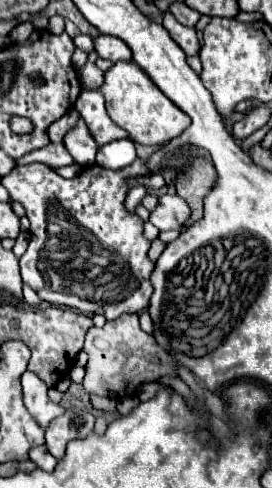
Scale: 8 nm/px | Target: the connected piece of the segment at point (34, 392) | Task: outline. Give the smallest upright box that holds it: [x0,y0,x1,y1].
[21,371,64,427]

